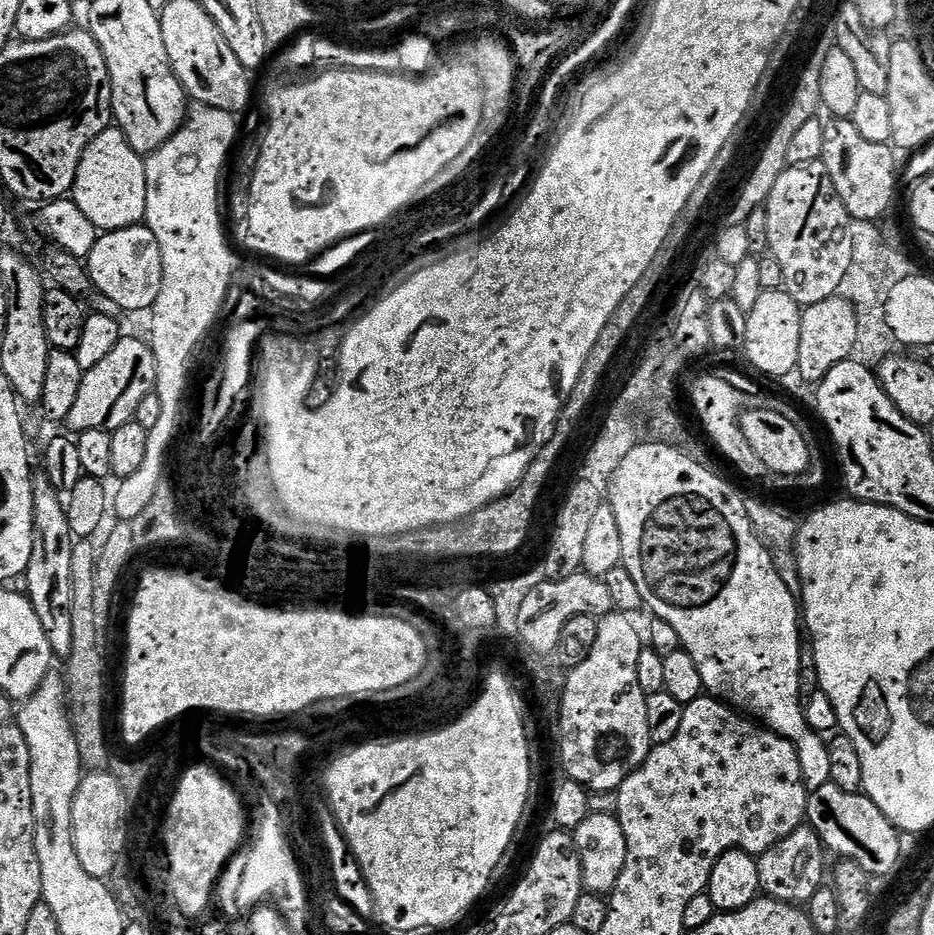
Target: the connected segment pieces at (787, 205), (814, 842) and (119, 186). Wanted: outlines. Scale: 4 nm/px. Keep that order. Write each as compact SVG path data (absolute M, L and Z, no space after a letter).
M814 160L807 164L793 164L785 168L784 173L778 178L778 182L774 182L774 190L770 190L770 198L766 205L766 219L768 250L770 255L778 258L778 266L782 266L782 278L784 279L783 291L788 292L790 298L794 298L794 302L798 302L802 306L826 302L826 298L837 295L842 278L850 272L854 258L854 237L851 234L853 218L846 210L846 206L842 206L842 198L838 198L838 190L834 190L834 182L830 182L830 174L826 174L826 166L823 162Z
M801 826L798 830L786 834L782 842L774 842L774 846L766 849L757 859L761 893L767 899L783 904L807 906L810 898L814 898L814 894L825 887L826 869L829 867L827 859L829 860L829 857L818 833L810 826Z
M107 128L82 154L70 199L101 232L135 228L146 214L145 157L130 146L119 128Z

